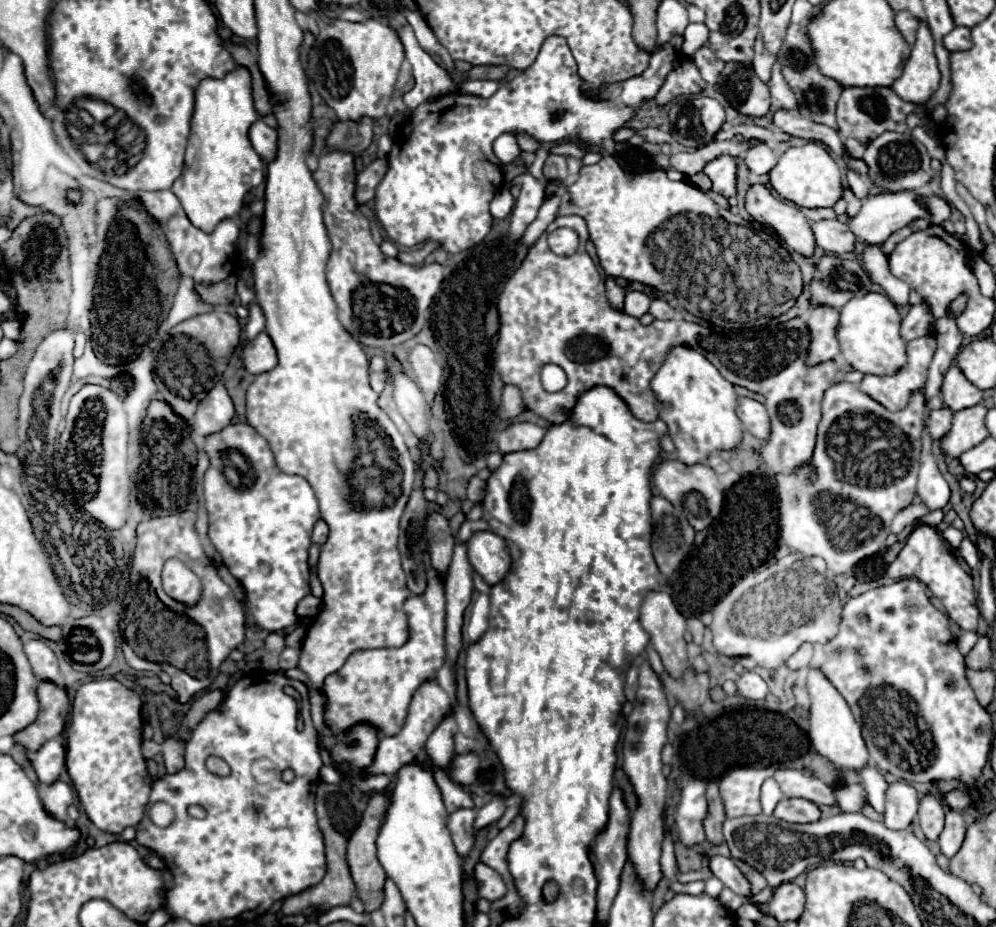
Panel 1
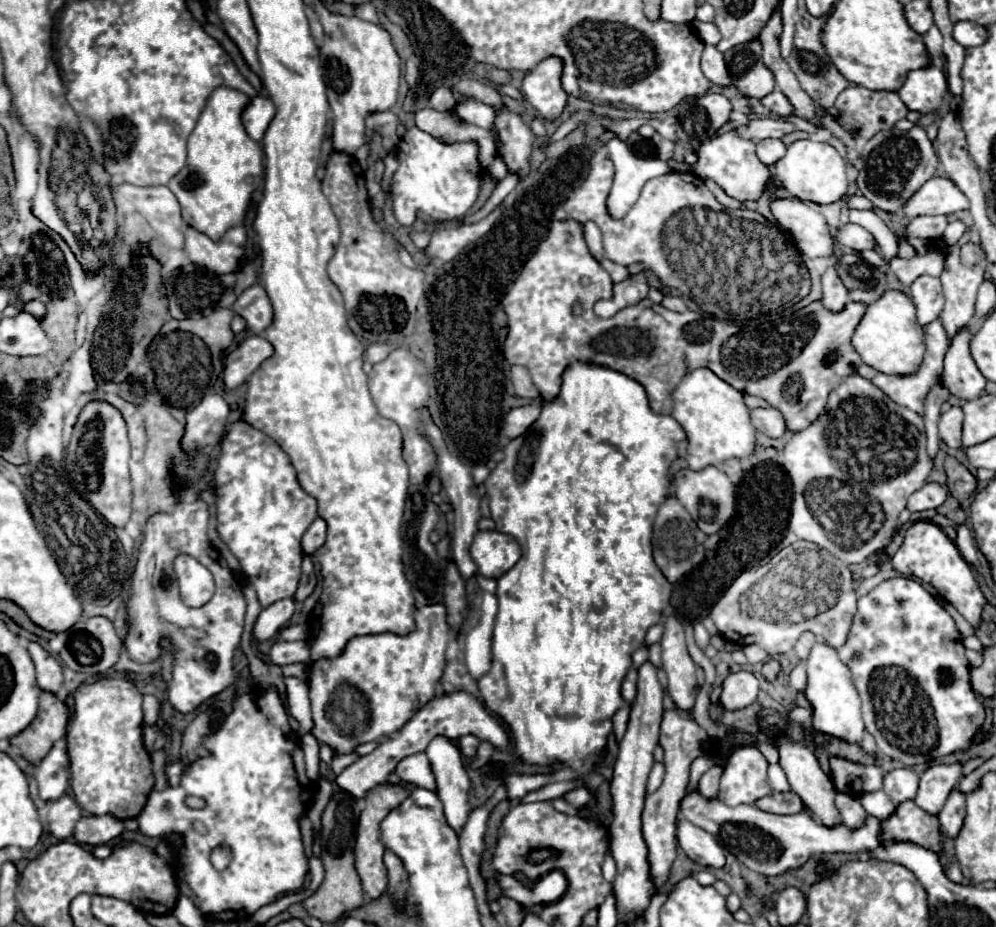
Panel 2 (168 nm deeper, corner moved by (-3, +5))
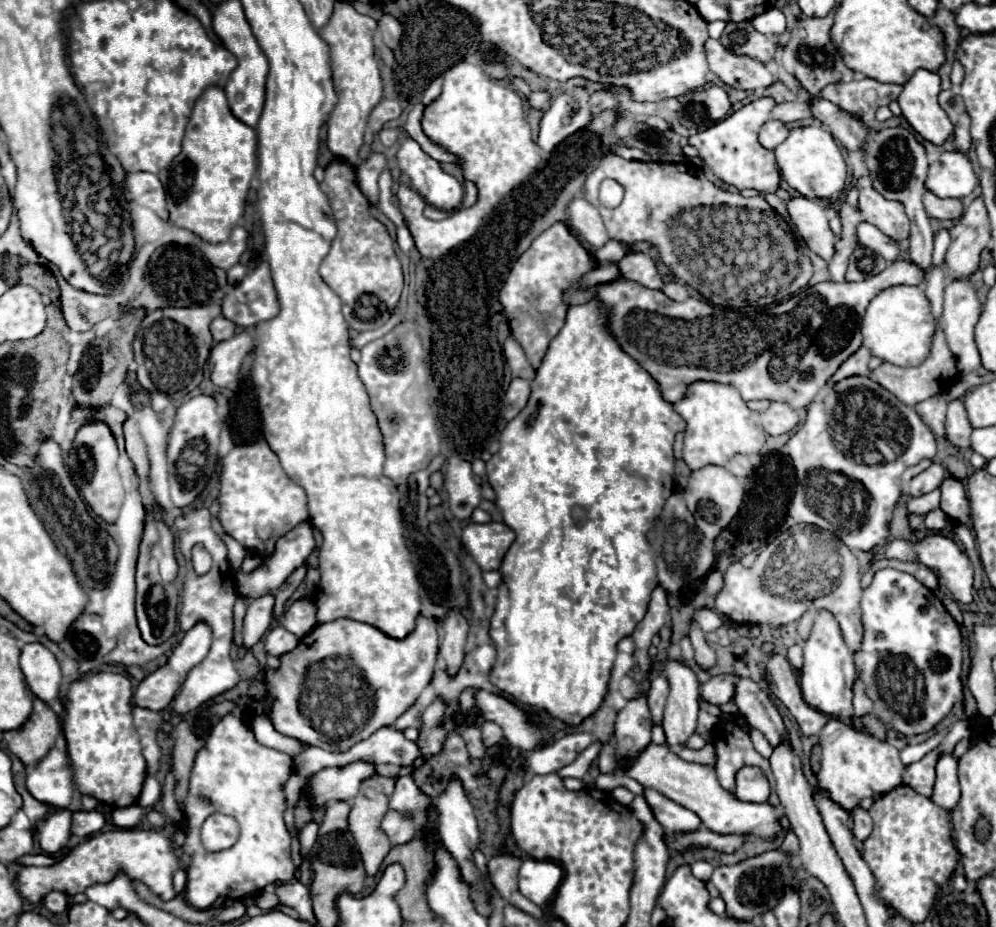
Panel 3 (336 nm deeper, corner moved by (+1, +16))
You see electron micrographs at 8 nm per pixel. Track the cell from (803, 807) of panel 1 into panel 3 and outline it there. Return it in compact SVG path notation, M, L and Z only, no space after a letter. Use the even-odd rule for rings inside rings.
M745 766L737 774L735 796L745 802L769 802L771 788L765 774L755 766Z

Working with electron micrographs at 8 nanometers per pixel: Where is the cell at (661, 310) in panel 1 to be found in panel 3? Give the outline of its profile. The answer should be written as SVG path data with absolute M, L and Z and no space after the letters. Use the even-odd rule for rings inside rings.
M669 282L669 284L665 284L665 286L663 286L663 294L669 296L671 300L675 300L675 302L679 302L679 300L687 300L687 298L689 298L685 286L683 286L683 284L677 284L677 282Z

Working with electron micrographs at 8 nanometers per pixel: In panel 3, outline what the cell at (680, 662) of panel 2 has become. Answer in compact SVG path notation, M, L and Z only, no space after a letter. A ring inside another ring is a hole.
M667 660L663 674L669 680L669 698L663 714L663 730L667 746L685 744L695 732L699 712L699 680L695 672L681 660Z

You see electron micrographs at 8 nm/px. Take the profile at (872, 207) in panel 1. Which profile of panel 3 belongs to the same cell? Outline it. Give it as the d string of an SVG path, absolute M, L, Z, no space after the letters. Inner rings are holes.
M953 150L943 152L937 162L929 166L925 188L939 198L967 198L977 186L977 176L973 172L971 160Z

